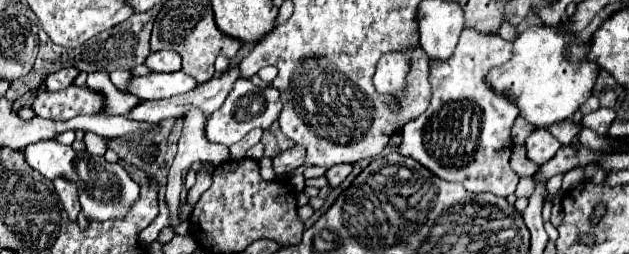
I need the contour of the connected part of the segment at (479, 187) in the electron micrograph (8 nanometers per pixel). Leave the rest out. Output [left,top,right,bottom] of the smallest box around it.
[400,29,518,195]

